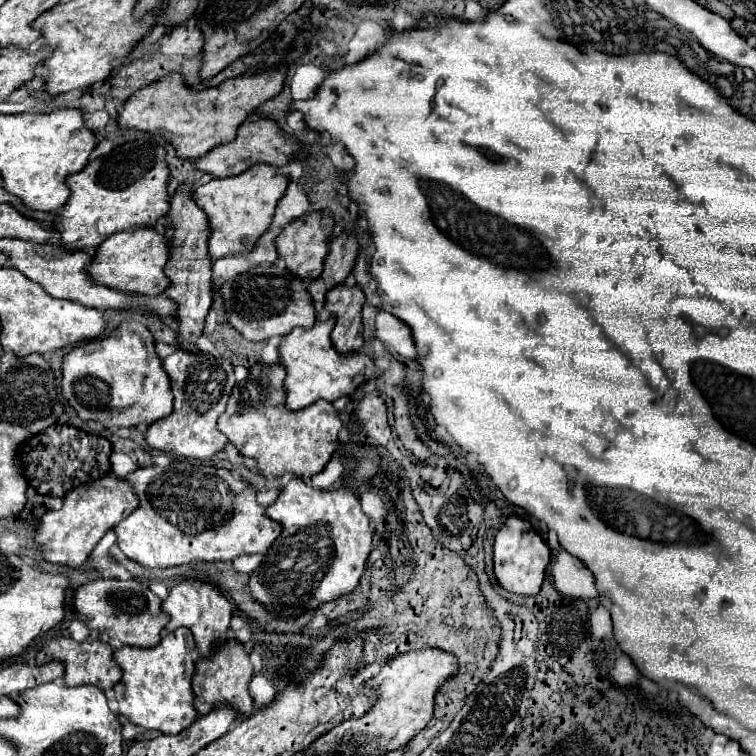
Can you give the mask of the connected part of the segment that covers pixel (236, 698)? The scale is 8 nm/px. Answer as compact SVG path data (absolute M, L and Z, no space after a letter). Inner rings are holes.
M227 639L207 659L199 657L199 661L197 661L197 671L193 677L195 709L199 711L199 715L205 715L217 705L231 703L231 707L235 707L239 711L239 715L251 715L255 711L255 703L249 693L251 677L253 677L253 665L249 661L249 653L245 651L245 645L237 639Z

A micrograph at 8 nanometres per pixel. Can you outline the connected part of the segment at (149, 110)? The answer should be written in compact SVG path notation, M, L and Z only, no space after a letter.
M285 67L257 75L245 73L229 79L221 87L195 91L185 83L185 77L181 73L173 71L133 93L119 113L119 125L123 129L143 129L149 133L159 133L175 145L179 157L197 159L217 145L231 143L237 135L237 127L249 117L249 113L263 105L267 99L281 93L285 75Z

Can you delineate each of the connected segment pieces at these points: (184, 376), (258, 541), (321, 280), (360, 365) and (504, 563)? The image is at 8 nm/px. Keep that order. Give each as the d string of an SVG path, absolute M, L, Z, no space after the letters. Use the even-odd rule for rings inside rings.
M177 349L173 355L163 359L163 367L171 379L171 389L175 397L173 413L161 421L149 425L145 439L153 449L175 453L183 457L211 459L227 443L227 435L217 429L217 419L225 411L227 399L235 385L235 373L229 359L213 357L203 351Z
M175 461L169 467L143 467L125 477L135 487L139 497L139 507L121 523L115 525L117 545L121 551L143 567L173 567L191 561L233 561L241 555L265 553L271 543L279 537L279 523L275 523L267 513L267 505L257 501L257 491L251 483L235 477L229 469L201 465L191 461Z
M341 233L341 235L337 235L337 239L333 239L333 243L329 247L329 255L325 259L323 273L309 283L309 293L315 301L317 313L321 313L321 309L325 305L325 293L331 287L343 283L347 279L347 275L353 271L357 255L359 255L359 243L353 235Z
M335 315L327 317L325 321L319 319L311 329L293 329L283 337L279 347L279 361L287 369L285 389L289 409L303 409L319 399L335 401L343 395L351 395L357 387L383 373L381 367L373 369L373 357L367 353L339 353L331 341L333 323Z
M509 515L503 527L495 535L493 571L495 571L499 585L517 595L535 595L541 589L549 561L551 561L551 549L547 547L543 537L531 527L531 523L517 515Z

